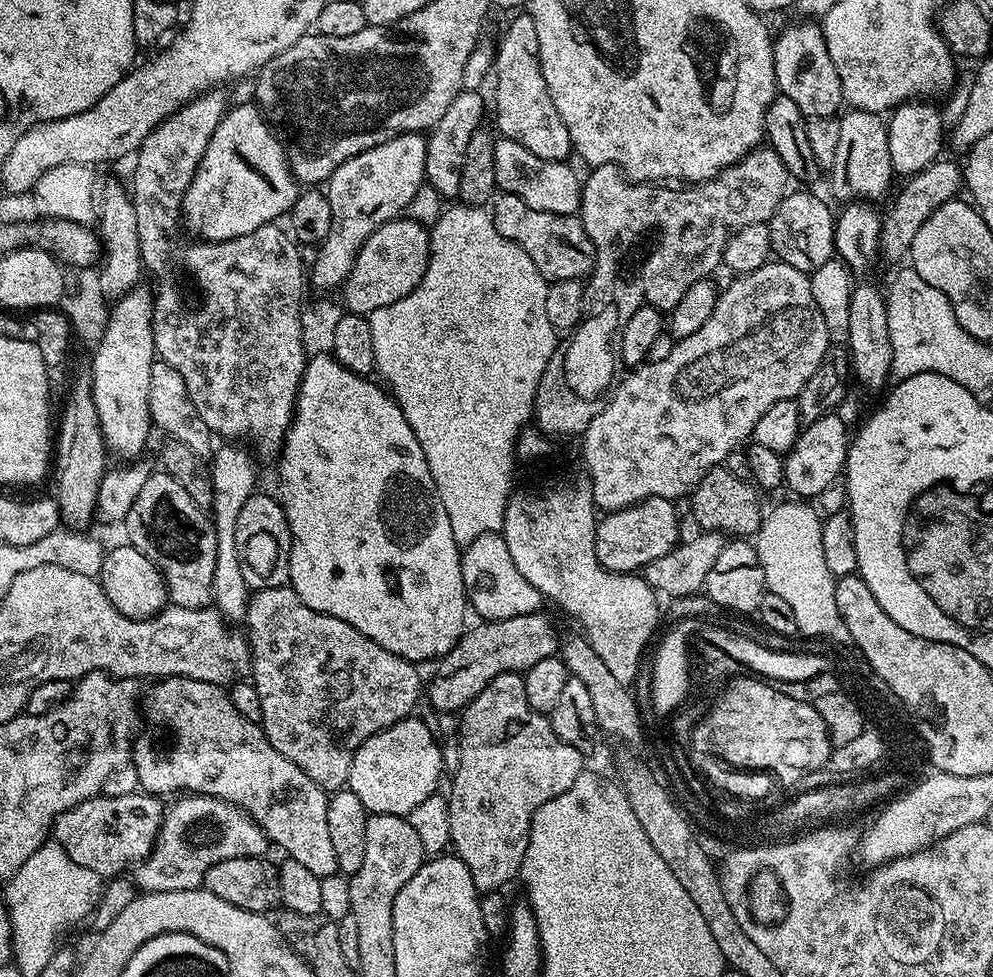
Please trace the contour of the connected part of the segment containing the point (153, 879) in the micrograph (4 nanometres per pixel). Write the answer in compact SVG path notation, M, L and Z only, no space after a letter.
M184 794L177 800L180 800L177 804L167 805L164 821L160 824L159 838L156 839L156 847L143 864L135 865L136 884L140 892L199 888L204 883L204 875L215 863L243 856L263 857L264 851L270 848L270 841L263 830L237 804L199 794Z

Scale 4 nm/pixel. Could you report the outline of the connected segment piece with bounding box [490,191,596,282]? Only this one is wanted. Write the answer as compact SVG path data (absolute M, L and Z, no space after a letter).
M501 191L491 201L490 211L494 224L508 240L513 240L538 266L544 279L583 281L596 268L596 251L582 226L579 215L550 214L546 210L534 210L526 206L520 196Z

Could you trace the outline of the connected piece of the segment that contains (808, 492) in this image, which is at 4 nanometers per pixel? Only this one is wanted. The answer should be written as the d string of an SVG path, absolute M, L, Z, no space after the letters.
M840 414L820 416L818 419L805 423L800 430L800 437L794 446L783 457L784 484L789 488L791 495L796 498L812 498L820 496L836 479L841 479L848 462L848 445L850 432L844 425Z

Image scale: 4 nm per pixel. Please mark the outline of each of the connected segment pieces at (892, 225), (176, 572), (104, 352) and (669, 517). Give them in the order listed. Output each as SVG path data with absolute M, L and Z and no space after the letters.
M938 158L916 175L907 177L905 184L908 185L897 194L888 216L886 212L883 217L880 225L879 255L885 256L890 263L899 265L901 263L899 260L903 256L905 259L911 253L914 234L918 234L922 222L926 222L926 218L930 218L930 214L934 214L938 206L957 199L959 192L956 191L962 188L962 168L959 163L956 165L954 161L944 159Z
M163 470L153 471L146 478L146 486L130 514L122 521L122 528L128 531L127 543L133 544L150 562L158 566L168 587L168 599L177 608L207 608L212 604L214 590L215 562L218 558L216 531L209 513L199 508Z
M144 287L130 289L111 305L102 338L94 344L96 353L92 356L90 375L92 397L105 445L113 453L121 452L127 458L139 457L148 444L148 435L154 432L150 414L150 370L153 360L157 359L152 333L154 292L151 287Z
M651 496L640 504L632 504L629 508L617 508L599 517L596 525L596 553L598 562L607 572L623 572L636 574L656 558L662 558L673 547L680 544L680 520L676 517L677 505L661 496Z

